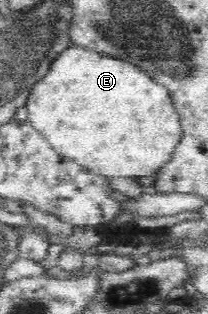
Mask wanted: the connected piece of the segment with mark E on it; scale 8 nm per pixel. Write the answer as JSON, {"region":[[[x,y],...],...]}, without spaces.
{"region":[[[69,45],[69,47],[65,48],[65,51],[61,51],[59,55],[55,56],[53,61],[50,61],[47,75],[44,75],[37,83],[31,86],[24,106],[28,113],[27,123],[29,123],[33,129],[36,129],[43,136],[43,139],[59,155],[78,163],[89,173],[94,173],[95,175],[109,179],[114,177],[141,178],[155,175],[156,171],[160,167],[163,167],[164,163],[167,163],[167,160],[172,158],[172,151],[182,134],[182,131],[180,131],[179,116],[174,110],[171,99],[167,97],[167,91],[165,91],[163,87],[159,87],[157,83],[153,83],[153,81],[151,81],[147,75],[143,75],[143,71],[139,71],[135,65],[123,63],[123,61],[113,59],[113,57],[109,57],[109,55],[99,55],[99,53],[95,53],[95,51],[87,51],[85,48],[81,49],[81,46]]]}

